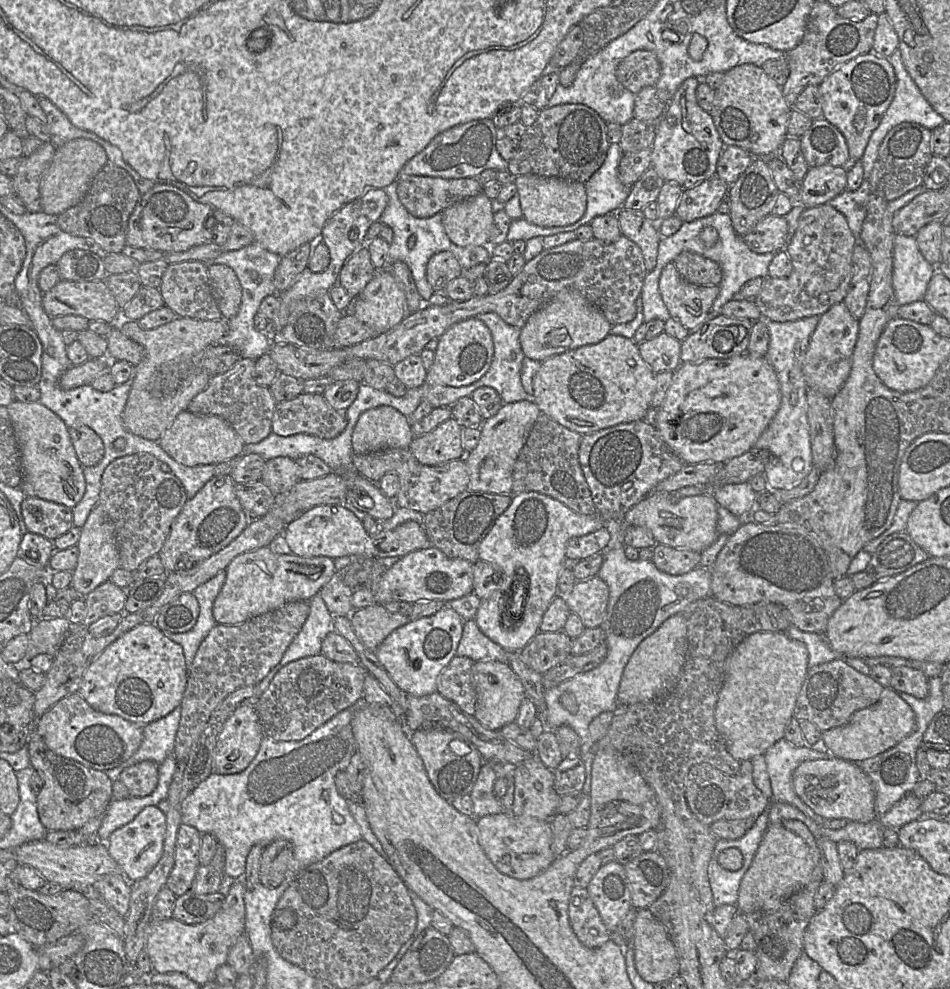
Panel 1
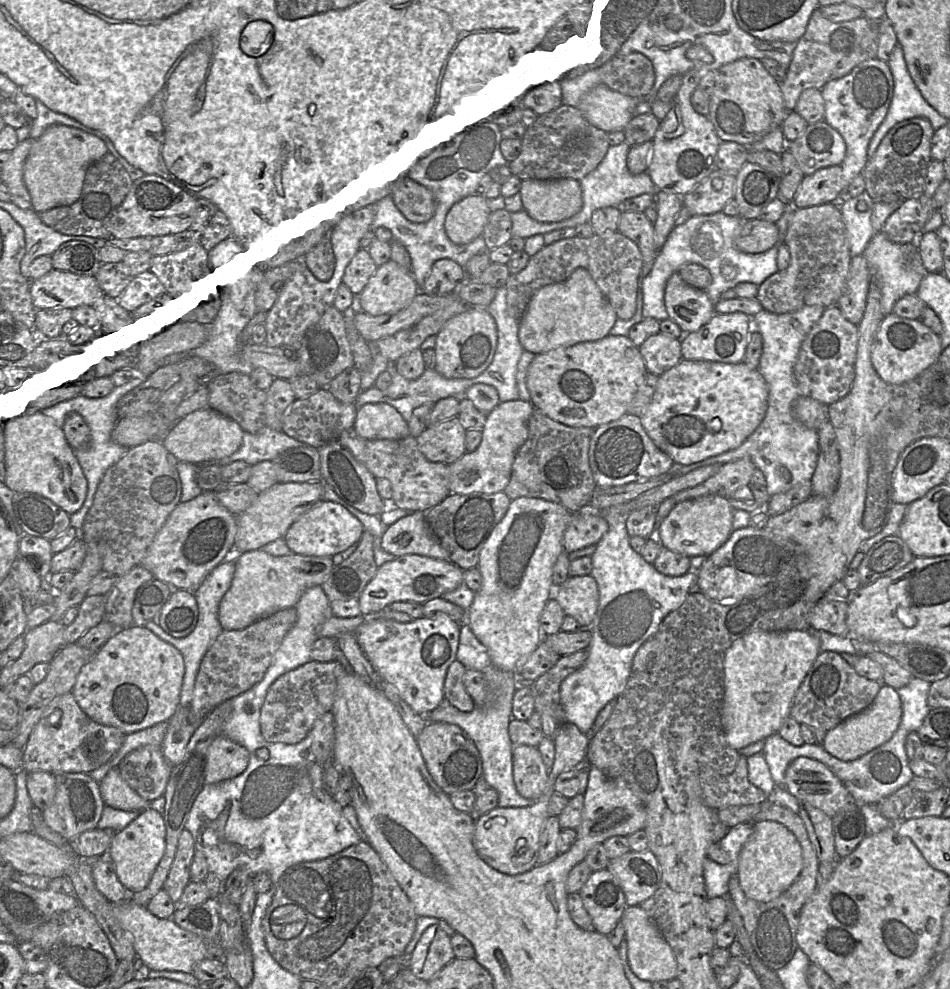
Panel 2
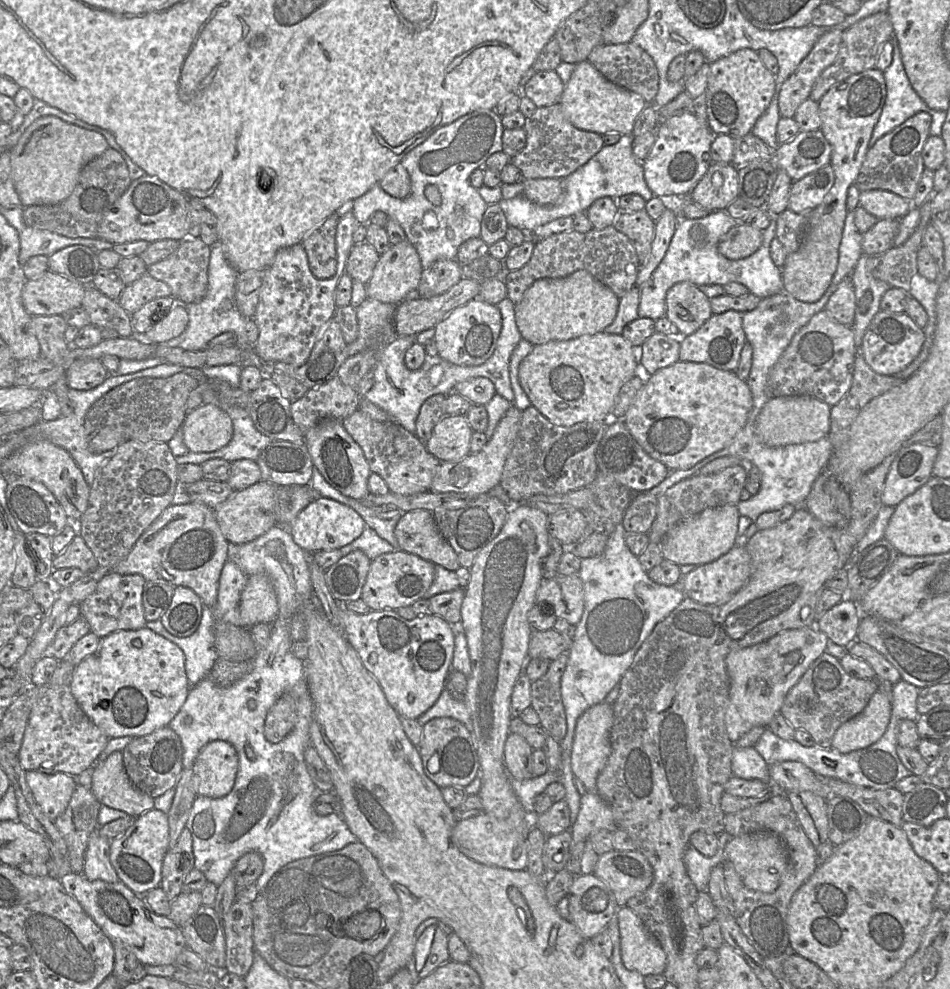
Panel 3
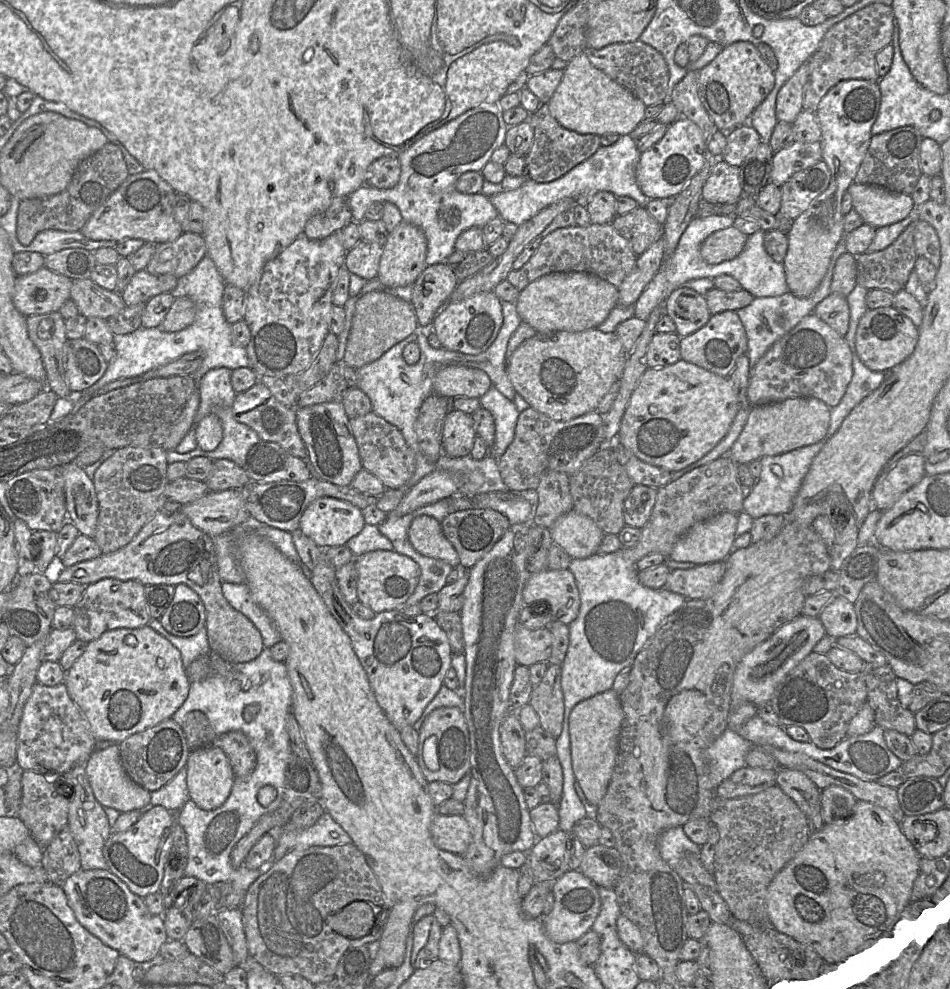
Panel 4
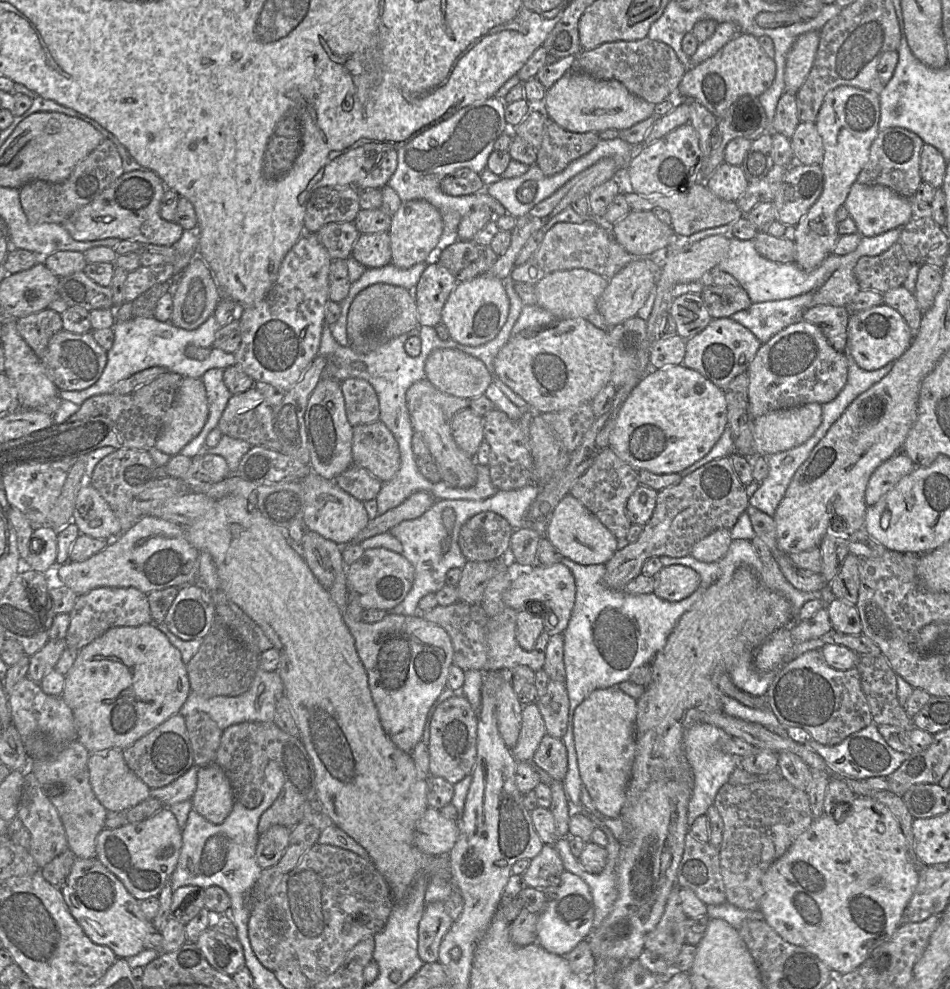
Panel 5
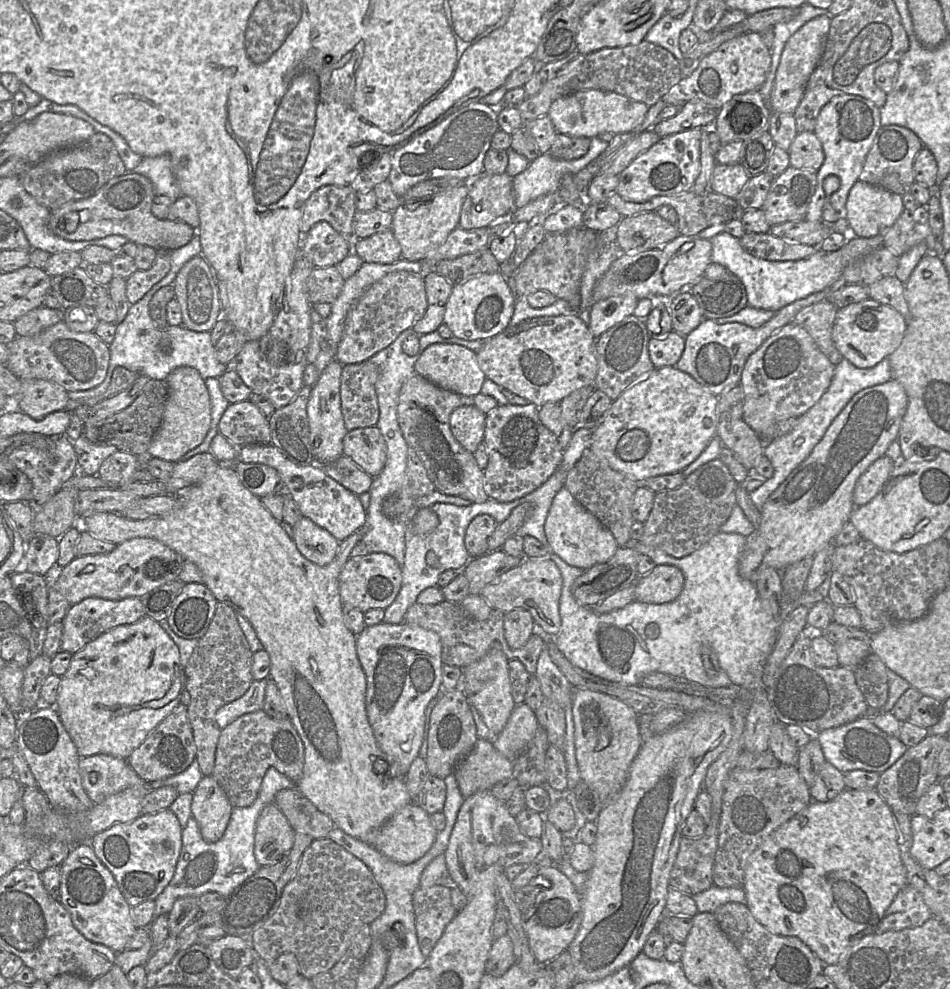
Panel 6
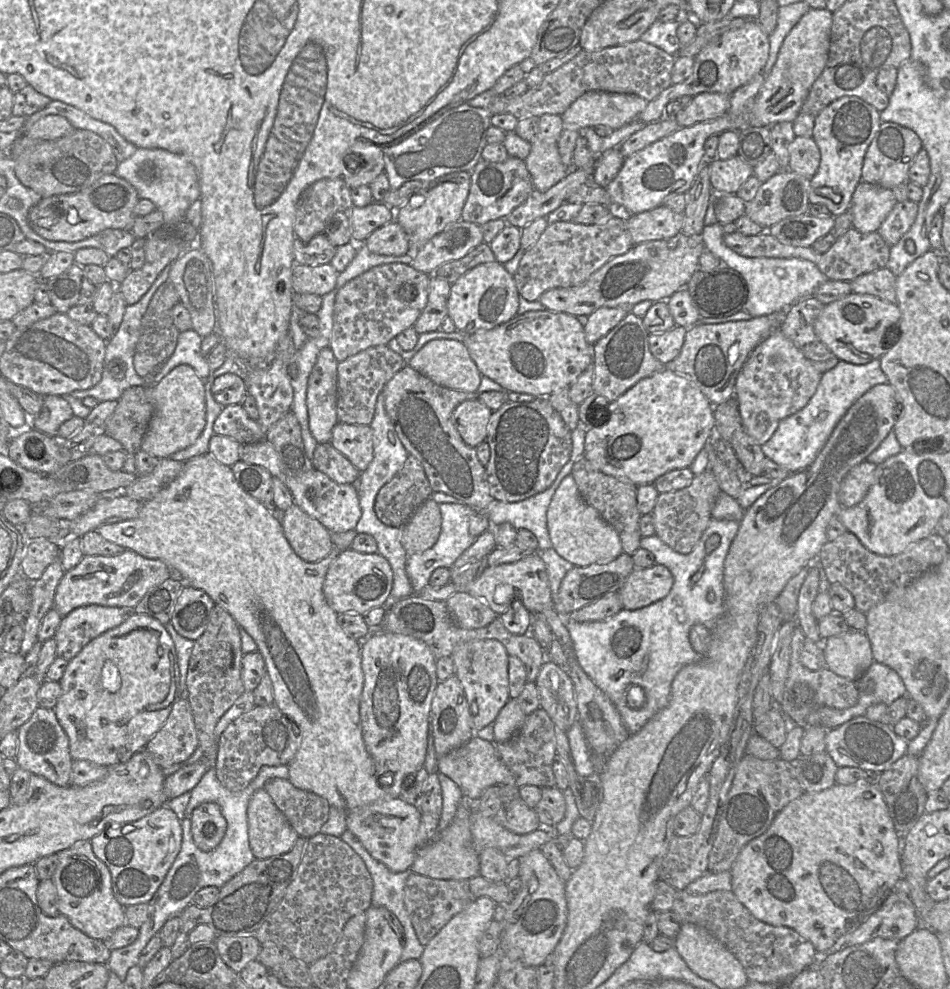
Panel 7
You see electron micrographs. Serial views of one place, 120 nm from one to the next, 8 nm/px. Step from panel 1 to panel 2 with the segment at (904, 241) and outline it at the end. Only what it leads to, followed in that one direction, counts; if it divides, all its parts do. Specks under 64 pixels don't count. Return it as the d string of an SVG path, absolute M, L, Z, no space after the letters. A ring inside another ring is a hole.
M881 231L874 233L862 255L867 261L871 280L880 288L884 315L891 314L895 303L903 296L916 294L922 278L927 273L916 243L892 242Z

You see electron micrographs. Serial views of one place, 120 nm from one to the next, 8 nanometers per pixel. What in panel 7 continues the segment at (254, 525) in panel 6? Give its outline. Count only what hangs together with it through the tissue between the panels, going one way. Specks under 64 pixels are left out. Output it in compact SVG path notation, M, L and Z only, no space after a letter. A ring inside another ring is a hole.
M209 452L192 457L184 462L181 473L159 493L150 500L141 502L138 516L134 519L105 524L96 531L107 541L117 544L126 550L132 550L137 554L164 562L170 569L177 569L183 576L183 583L196 589L205 591L215 602L224 608L247 633L254 639L258 650L263 656L266 671L272 681L274 705L291 721L294 733L299 740L297 752L288 764L289 781L297 788L312 792L321 796L330 806L337 807L346 812L355 808L373 803L388 797L384 788L375 776L375 763L366 750L360 721L360 699L364 685L364 674L361 667L361 643L349 637L337 622L337 613L328 605L324 593L323 584L330 563L337 557L339 550L333 550L319 562L306 562L302 560L292 549L284 535L280 517L268 511L268 509L246 493L236 481L231 467L226 466L215 459Z

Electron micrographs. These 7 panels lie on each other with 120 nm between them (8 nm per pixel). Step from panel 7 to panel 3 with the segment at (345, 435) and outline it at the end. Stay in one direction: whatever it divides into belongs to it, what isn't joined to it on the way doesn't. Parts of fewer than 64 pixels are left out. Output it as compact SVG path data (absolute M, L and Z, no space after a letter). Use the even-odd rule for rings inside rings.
M360 409L342 420L342 424L363 450L370 471L385 481L390 492L413 495L430 490L441 462L427 451L425 444L415 434L407 431L398 422L375 421Z

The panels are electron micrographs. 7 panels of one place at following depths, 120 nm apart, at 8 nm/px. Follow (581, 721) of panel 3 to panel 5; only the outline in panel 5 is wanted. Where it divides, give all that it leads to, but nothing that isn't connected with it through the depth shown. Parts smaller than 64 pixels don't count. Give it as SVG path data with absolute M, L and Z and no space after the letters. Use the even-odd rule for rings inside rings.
M617 687L598 688L573 712L573 740L580 778L596 809L607 818L619 817L625 802L635 757L636 700Z

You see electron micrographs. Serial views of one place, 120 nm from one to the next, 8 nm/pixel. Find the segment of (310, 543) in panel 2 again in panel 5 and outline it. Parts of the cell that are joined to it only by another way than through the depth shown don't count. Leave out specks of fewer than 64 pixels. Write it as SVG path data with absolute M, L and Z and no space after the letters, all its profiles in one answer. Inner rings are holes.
M311 471L302 479L302 518L310 531L331 540L339 546L349 544L368 524L363 502L342 490L334 480L328 480Z

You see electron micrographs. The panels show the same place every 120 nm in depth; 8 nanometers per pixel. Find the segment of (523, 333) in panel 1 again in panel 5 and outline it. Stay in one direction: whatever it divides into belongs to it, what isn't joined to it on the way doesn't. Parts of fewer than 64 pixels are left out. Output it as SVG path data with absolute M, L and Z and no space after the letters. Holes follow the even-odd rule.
M587 269L556 271L534 285L539 307L551 312L557 319L587 319L598 311L598 301L609 280Z

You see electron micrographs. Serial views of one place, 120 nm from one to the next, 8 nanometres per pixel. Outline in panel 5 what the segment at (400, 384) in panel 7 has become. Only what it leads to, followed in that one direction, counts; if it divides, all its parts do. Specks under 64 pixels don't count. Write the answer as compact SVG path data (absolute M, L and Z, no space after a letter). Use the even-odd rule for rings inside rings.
M426 378L414 382L406 391L406 404L412 428L423 438L437 466L441 481L450 488L466 489L476 482L474 457L467 455L457 446L450 430L452 417L468 407L469 400L441 392Z

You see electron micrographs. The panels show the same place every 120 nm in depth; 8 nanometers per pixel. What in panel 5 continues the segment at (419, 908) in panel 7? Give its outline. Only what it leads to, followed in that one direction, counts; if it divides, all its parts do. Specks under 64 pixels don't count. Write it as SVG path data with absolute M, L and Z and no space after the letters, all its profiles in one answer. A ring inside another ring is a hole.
M444 902L425 904L418 927L418 955L425 964L438 962L441 942L453 923Z

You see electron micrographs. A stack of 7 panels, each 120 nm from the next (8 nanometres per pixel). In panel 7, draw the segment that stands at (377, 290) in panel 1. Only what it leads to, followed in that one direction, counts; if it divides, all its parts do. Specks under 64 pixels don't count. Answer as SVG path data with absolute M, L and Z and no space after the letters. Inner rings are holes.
M452 172L431 182L426 191L412 195L405 204L395 209L395 220L408 236L410 252L415 255L430 239L442 232L449 224L461 219L470 185L471 172Z

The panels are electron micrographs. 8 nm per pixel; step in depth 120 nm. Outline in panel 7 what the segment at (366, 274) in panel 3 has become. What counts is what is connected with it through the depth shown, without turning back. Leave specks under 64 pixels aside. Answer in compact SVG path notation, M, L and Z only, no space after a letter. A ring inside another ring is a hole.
M395 219L373 231L364 244L372 253L387 256L402 256L410 250L408 236Z

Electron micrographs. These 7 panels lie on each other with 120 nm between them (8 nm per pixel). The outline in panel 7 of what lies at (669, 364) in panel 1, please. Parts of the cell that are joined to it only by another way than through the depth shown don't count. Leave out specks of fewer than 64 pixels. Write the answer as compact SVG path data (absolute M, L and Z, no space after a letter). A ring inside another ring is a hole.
M675 326L670 330L649 334L652 355L664 365L671 363L681 352L688 328Z

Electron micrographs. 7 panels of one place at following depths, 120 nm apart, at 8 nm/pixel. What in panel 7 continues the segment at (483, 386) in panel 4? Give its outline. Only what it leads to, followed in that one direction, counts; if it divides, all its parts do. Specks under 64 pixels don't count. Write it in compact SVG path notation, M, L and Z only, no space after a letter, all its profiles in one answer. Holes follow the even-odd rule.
M452 339L428 341L407 365L438 385L464 392L477 393L482 376L466 346Z

